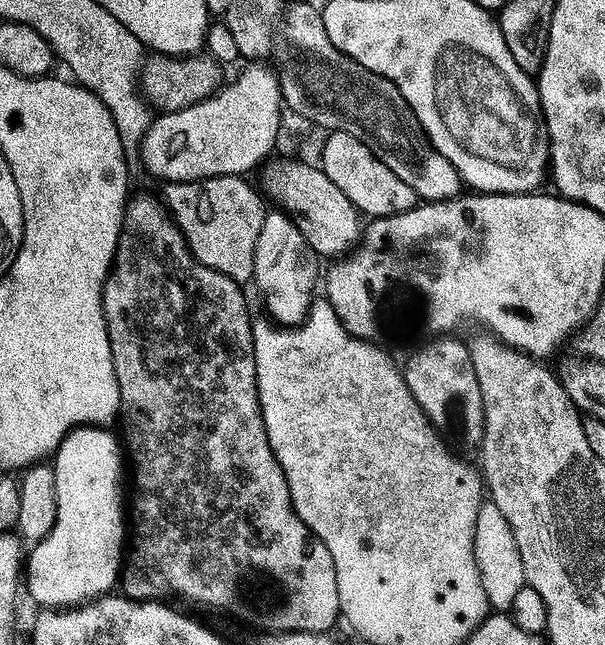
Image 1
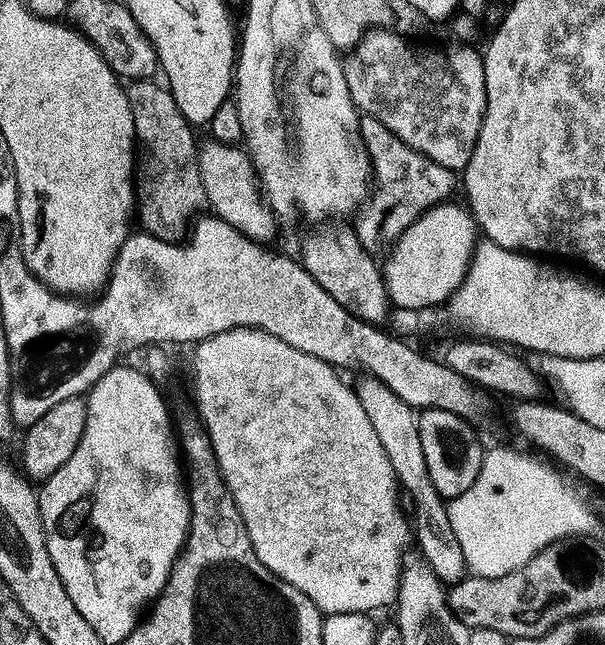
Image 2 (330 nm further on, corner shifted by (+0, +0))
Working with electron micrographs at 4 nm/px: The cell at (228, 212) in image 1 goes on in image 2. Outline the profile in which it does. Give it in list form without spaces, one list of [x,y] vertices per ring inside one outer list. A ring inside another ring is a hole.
[[[155,79],[133,80],[126,88],[136,135],[134,212],[138,220],[140,216],[139,227],[143,231],[176,242],[185,235],[190,221],[201,211],[200,207],[205,207],[206,201],[196,161],[198,139],[192,133],[193,125],[178,110],[167,87],[156,83]]]

